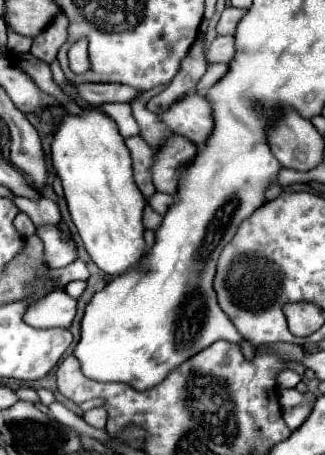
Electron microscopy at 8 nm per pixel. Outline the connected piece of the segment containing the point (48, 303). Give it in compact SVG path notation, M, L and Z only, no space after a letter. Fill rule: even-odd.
M65 290L43 296L25 312L25 322L35 328L69 328L77 314L77 300Z

